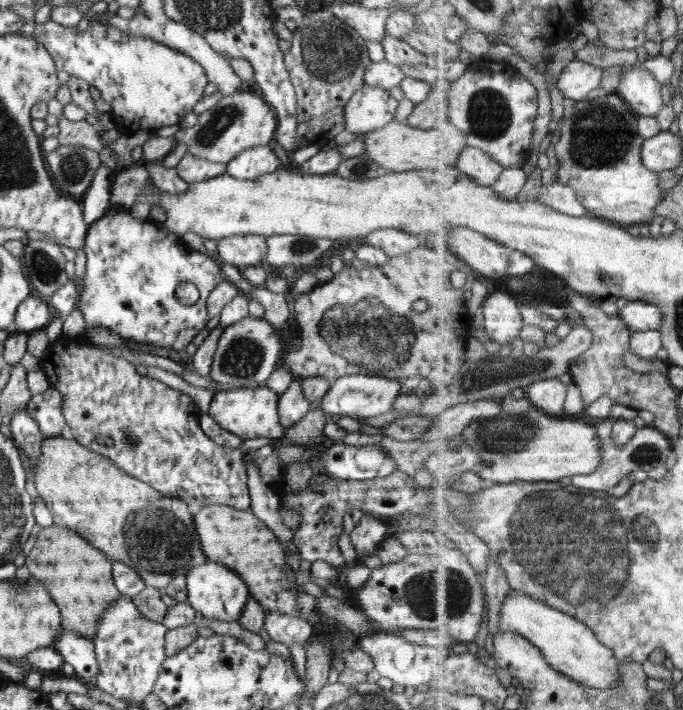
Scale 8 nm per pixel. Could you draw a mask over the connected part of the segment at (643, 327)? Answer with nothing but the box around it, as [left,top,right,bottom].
[620,301,666,332]

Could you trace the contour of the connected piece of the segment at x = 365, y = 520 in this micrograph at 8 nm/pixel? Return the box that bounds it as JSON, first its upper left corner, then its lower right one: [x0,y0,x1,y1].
[350,514,389,558]

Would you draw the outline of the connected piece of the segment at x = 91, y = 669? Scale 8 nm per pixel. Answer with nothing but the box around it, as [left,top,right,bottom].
[53,628,99,686]

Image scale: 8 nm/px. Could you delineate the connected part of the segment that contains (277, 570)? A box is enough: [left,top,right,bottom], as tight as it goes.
[194,504,299,617]

